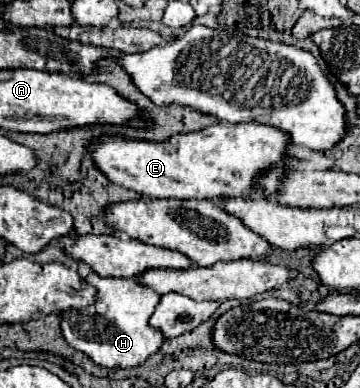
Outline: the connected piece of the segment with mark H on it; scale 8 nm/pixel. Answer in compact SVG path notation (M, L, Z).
M90 272L86 280L98 290L96 302L90 308L72 308L62 314L62 334L66 342L102 368L132 368L154 356L166 340L162 330L154 330L148 322L160 302L160 294L150 290L150 286L142 286L136 278L100 278Z

